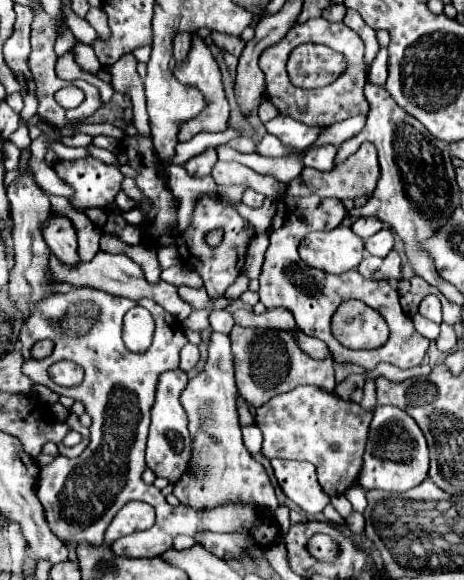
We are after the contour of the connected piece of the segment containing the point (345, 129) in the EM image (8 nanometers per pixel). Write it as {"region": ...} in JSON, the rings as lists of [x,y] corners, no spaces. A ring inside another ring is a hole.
{"region":[[[358,116],[358,118],[348,118],[346,122],[328,126],[328,128],[324,128],[324,132],[318,136],[318,140],[312,146],[324,146],[324,144],[340,146],[348,138],[356,136],[364,128],[364,124],[366,124],[366,116]]]}

